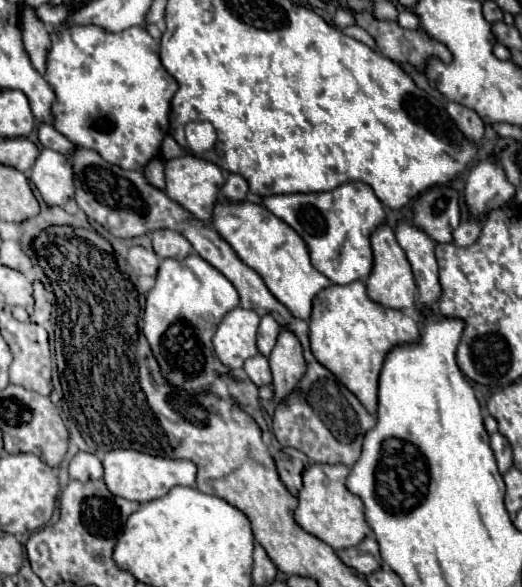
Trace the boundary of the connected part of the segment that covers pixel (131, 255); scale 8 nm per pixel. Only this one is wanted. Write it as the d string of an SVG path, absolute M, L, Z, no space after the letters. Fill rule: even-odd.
M132 246L128 250L128 258L126 260L128 260L128 264L132 268L136 268L144 276L154 276L156 270L158 270L158 264L160 264L158 256L152 250L146 250L142 246Z

